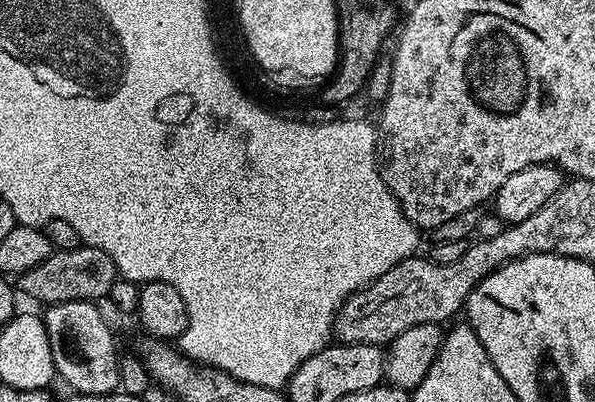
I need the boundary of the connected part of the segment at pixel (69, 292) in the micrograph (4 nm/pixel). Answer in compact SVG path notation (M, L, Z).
M79 244L77 249L59 249L51 252L36 267L17 274L16 289L19 294L42 301L43 306L69 301L93 301L109 298L112 283L119 280L116 263L104 251L91 245Z

